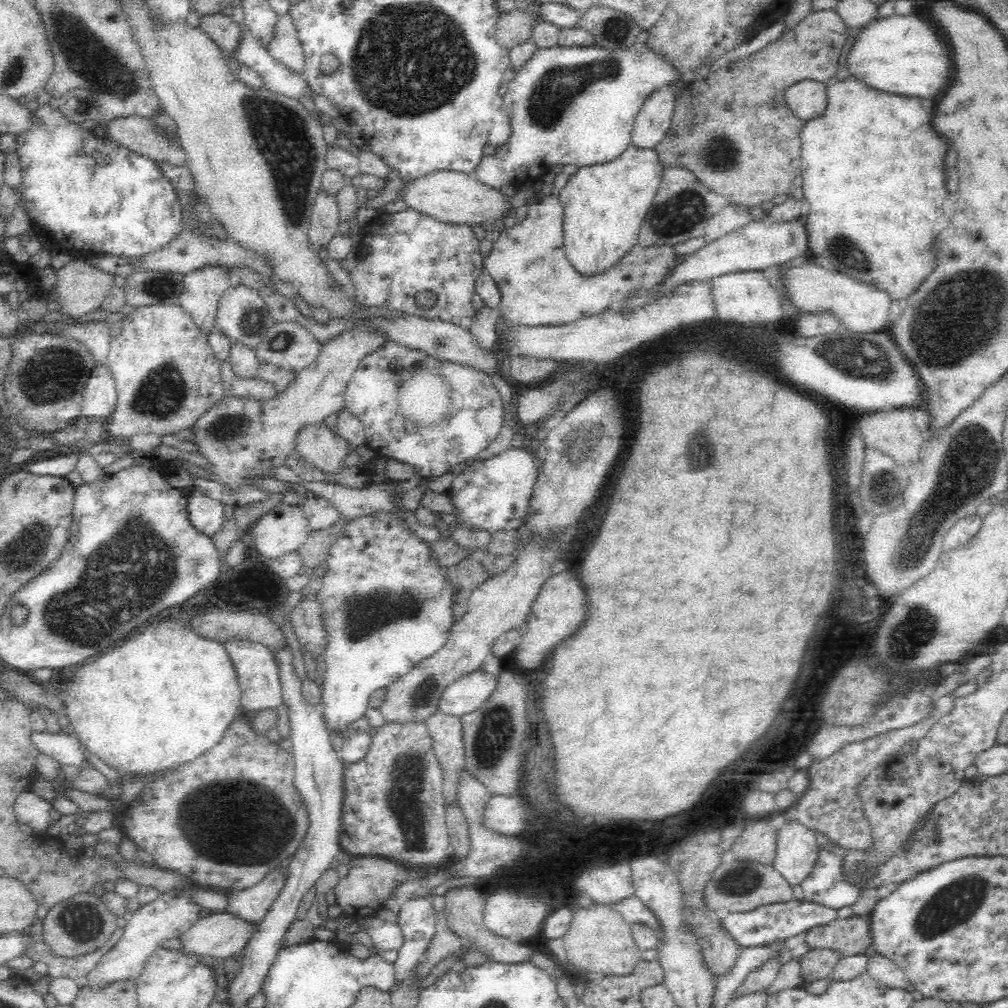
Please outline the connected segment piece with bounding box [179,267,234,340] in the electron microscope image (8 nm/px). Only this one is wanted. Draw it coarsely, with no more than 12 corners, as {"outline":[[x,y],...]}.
{"outline":[[228,269],[183,276],[179,306],[200,335],[216,329],[218,302],[232,285]]}

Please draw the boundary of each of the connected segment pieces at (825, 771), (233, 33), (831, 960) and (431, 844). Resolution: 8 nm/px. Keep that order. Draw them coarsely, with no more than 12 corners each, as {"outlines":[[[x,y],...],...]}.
{"outlines":[[[950,712],[850,744],[807,769],[797,820],[857,854],[877,851],[854,788]],[[220,13],[202,15],[200,27],[226,60],[236,54],[244,26]],[[829,948],[801,959],[804,980],[827,980],[840,960]],[[425,723],[371,730],[343,772],[339,845],[410,867],[450,856]]]}

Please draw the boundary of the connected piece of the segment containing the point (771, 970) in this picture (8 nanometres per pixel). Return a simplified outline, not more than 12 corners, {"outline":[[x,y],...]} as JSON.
{"outline":[[777,958],[750,971],[735,989],[729,1002],[740,996],[760,994],[776,979]]}

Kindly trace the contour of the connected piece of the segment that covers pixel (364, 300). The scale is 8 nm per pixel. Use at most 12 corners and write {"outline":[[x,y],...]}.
{"outline":[[406,208],[360,240],[355,301],[470,329],[471,225]]}

